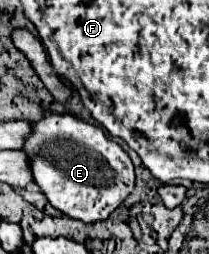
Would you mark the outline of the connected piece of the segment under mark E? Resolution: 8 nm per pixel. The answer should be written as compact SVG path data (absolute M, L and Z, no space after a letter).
M47 113L45 119L31 123L33 133L29 135L23 151L31 157L33 163L33 177L37 179L39 189L45 193L49 203L63 211L65 215L73 219L81 219L85 223L107 219L109 213L113 213L133 191L135 187L135 171L129 155L115 143L105 137L105 131L101 127L89 125L87 121L81 121L69 113Z

